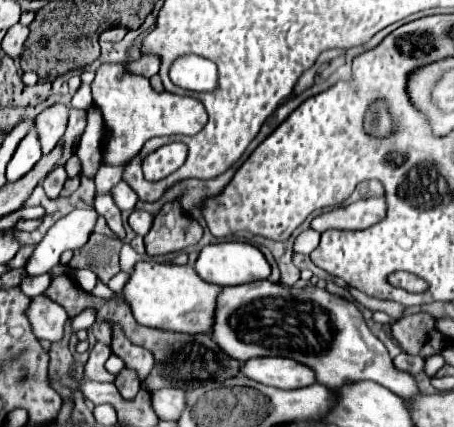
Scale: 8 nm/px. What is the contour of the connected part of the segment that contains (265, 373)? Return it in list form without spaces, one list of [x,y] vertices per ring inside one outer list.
[[[256,357],[246,361],[242,373],[258,383],[278,389],[300,389],[316,383],[316,375],[310,367],[288,357]]]

